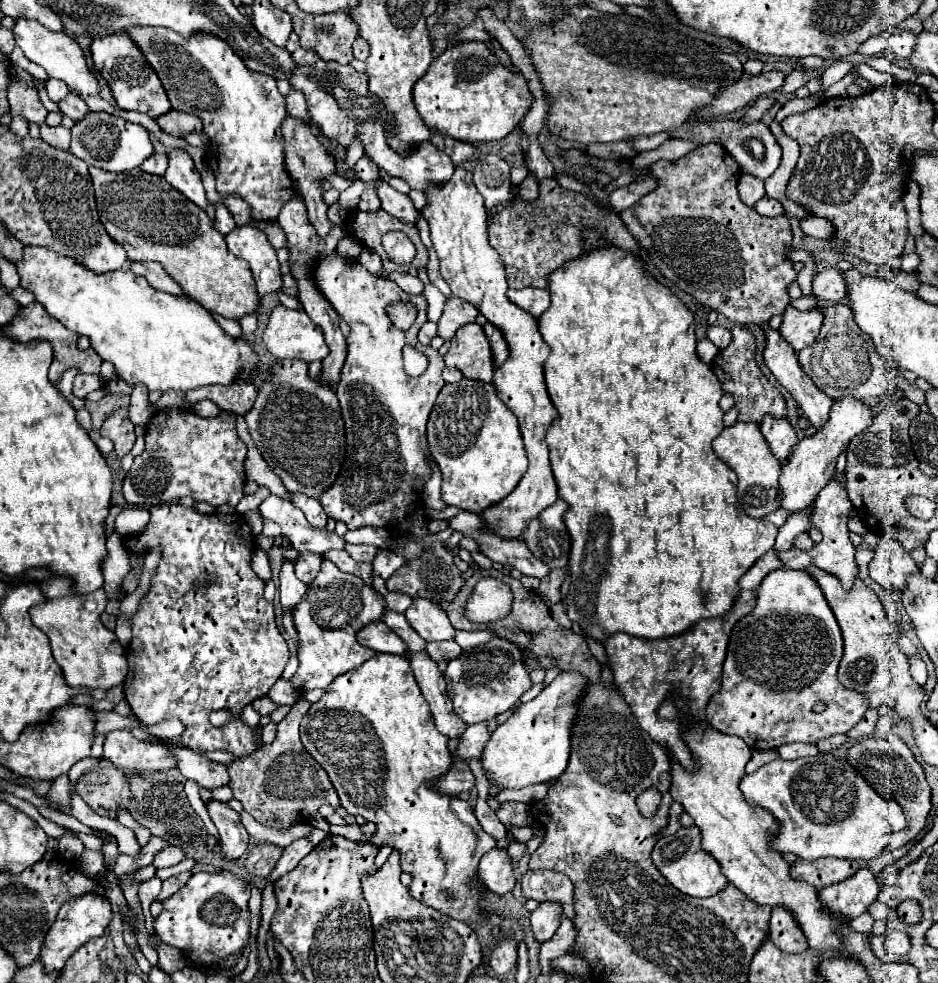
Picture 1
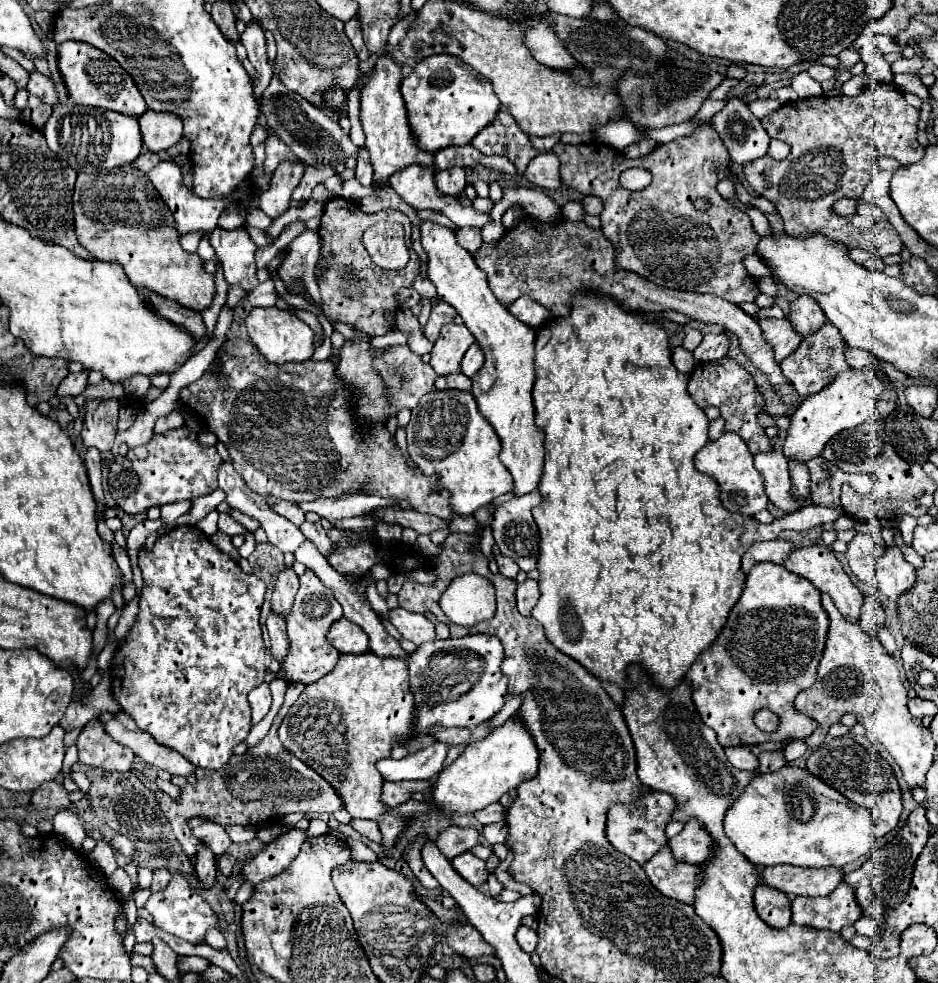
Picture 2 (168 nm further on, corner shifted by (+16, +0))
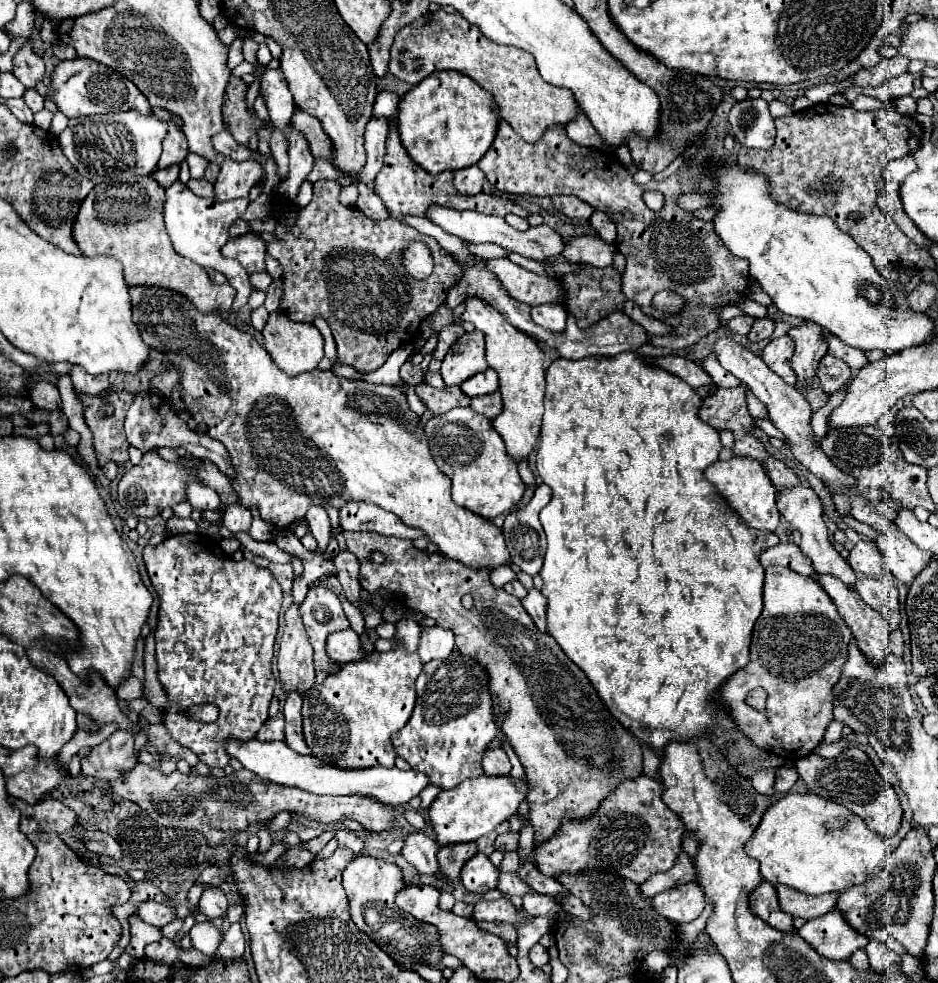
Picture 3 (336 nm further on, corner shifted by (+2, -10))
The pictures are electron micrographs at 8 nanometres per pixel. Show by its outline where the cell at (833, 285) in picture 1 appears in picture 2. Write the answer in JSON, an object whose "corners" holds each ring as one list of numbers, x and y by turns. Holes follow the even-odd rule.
{"corners":[[800,295,790,305,788,319,792,321,792,327,796,329,800,339,806,339,808,335,818,331,826,323,826,317,824,317,820,305,812,297,806,297,806,295]]}

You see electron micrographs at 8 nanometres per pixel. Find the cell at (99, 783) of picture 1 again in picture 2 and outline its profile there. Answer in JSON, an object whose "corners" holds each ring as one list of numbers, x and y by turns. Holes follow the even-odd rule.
{"corners":[[48,781,32,793,30,807,32,809,72,809,74,805,68,801,66,789,60,783]]}

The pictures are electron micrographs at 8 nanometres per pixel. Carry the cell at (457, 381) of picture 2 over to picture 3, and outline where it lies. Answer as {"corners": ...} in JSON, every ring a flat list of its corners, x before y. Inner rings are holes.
{"corners":[[490,393,490,395,482,395,482,397,472,397,470,407,482,415,488,415,488,419,494,419,500,411,502,411,502,399,500,393]]}

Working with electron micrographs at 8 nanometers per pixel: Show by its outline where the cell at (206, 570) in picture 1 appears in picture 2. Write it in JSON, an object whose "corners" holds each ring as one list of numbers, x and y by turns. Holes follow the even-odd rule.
{"corners":[[190,525,176,527,174,531,168,531,166,535,158,537,150,551,138,553,138,563,140,563,140,569,142,569,142,575,144,575,144,589,142,589,142,597,140,597,140,613,136,617,134,627,128,631,126,641,114,653,112,667,110,667,112,695,120,703,120,707,136,721,136,725,142,731,150,733,160,745,166,745,166,747,178,751,196,767,220,769,222,765,228,763,228,759,232,757,232,749,238,743,244,741,244,737,248,735,248,731,252,727,248,693,264,681,264,673,266,673,266,649,264,649,262,631,260,631,260,625,258,625,260,607,262,607,262,601,264,601,264,595,266,595,266,583,262,579,258,579,256,575,246,575,230,555,216,549,204,533,200,533,198,529,194,529]]}

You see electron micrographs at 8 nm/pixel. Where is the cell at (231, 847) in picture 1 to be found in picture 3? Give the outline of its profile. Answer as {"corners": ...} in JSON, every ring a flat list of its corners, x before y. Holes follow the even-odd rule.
{"corners":[[206,887,202,897,200,897,200,913,204,913,208,919,214,919,214,917,220,917,224,915,228,909,228,901,226,901,226,895,220,887]]}

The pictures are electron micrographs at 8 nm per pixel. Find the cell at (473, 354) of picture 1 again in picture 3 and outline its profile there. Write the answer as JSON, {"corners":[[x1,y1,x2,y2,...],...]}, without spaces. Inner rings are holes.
{"corners":[[480,331,464,333,442,361,442,377,446,385,462,385,466,379,488,367,484,353,484,335]]}

